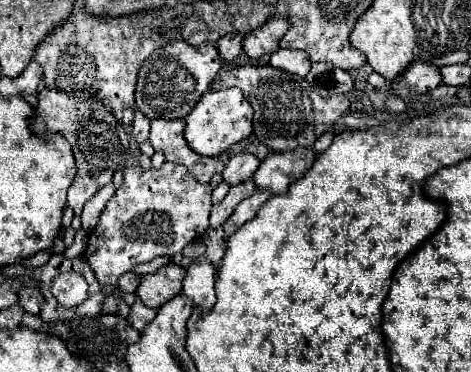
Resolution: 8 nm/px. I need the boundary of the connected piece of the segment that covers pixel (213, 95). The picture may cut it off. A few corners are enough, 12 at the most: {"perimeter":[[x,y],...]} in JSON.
{"perimeter":[[237,89],[207,91],[185,117],[187,145],[219,155],[253,133]]}

